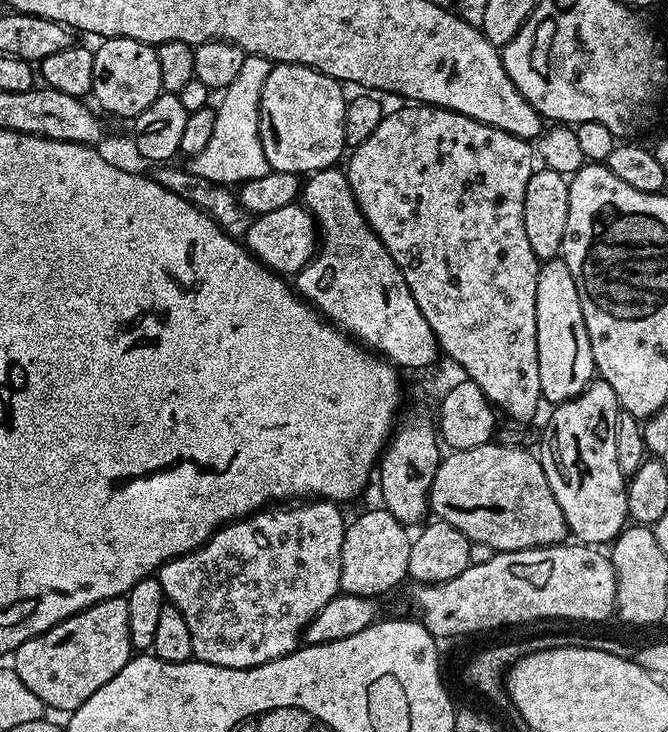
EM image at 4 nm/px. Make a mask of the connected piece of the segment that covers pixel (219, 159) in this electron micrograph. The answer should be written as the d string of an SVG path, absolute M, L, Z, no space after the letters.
M245 55L238 78L223 89L221 96L224 97L216 108L214 135L202 154L191 157L190 170L198 174L198 178L210 178L210 182L225 186L239 186L248 180L262 178L262 174L270 170L260 137L260 99L262 86L266 86L266 77L270 75L272 66L273 61L265 56Z

